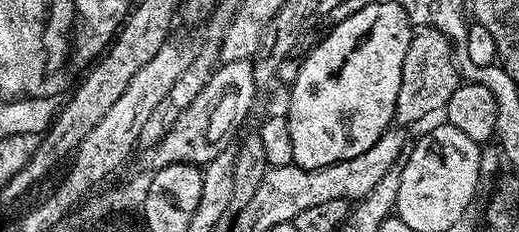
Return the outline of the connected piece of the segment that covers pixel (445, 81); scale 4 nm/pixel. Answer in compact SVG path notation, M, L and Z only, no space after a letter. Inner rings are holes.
M420 28L413 35L410 50L406 50L406 62L402 62L402 86L398 86L395 123L400 126L416 124L431 112L447 109L450 94L461 84L452 57L451 42L438 30Z

